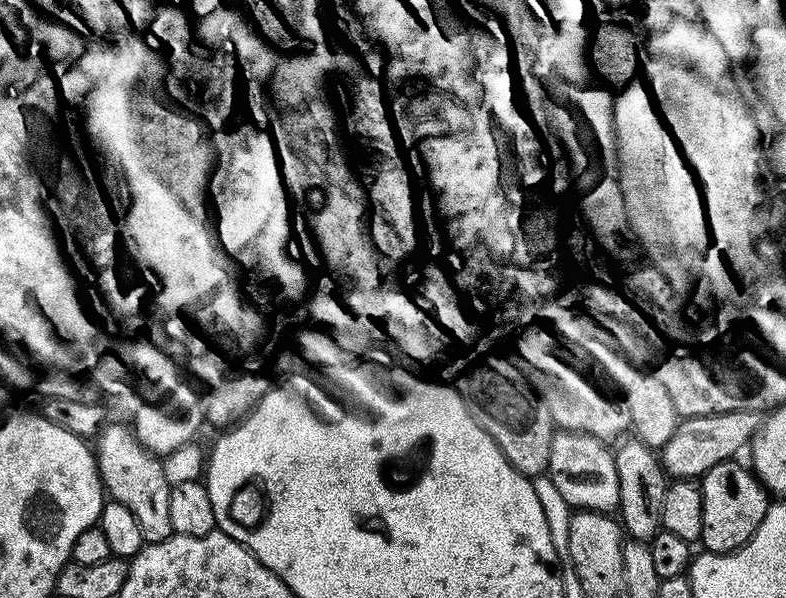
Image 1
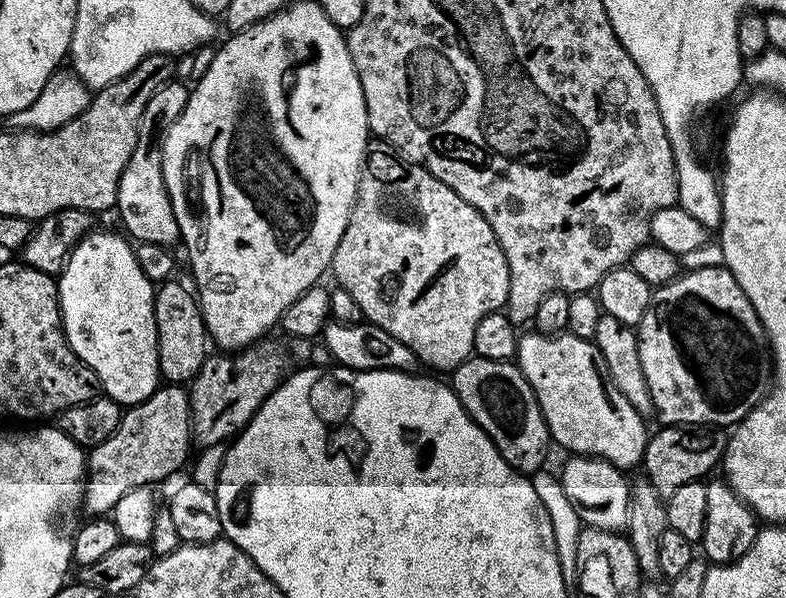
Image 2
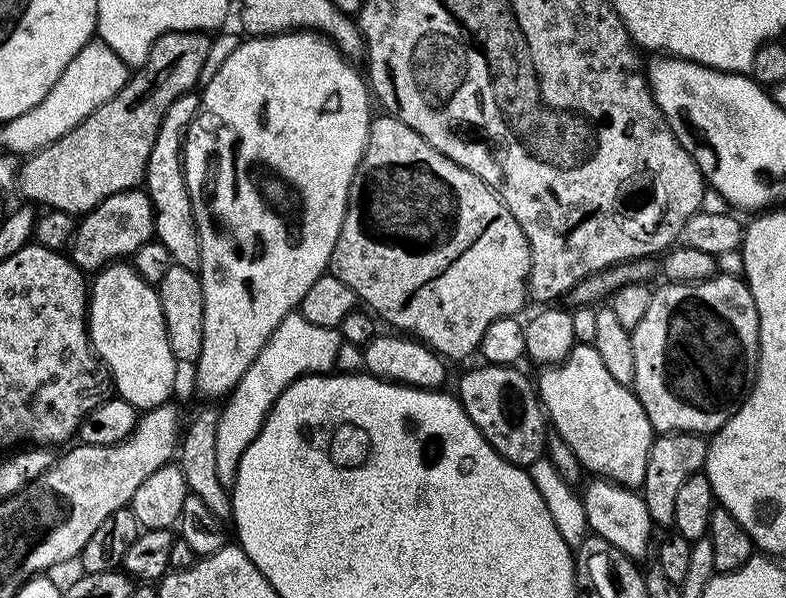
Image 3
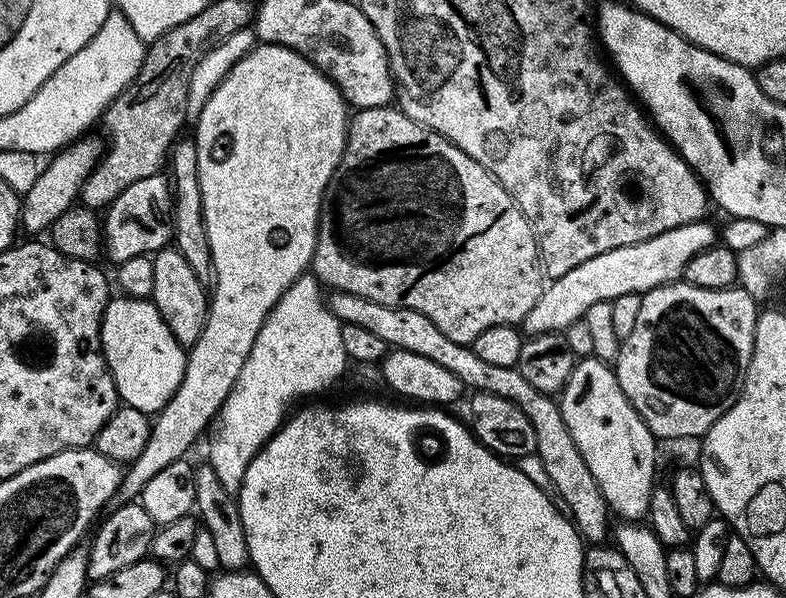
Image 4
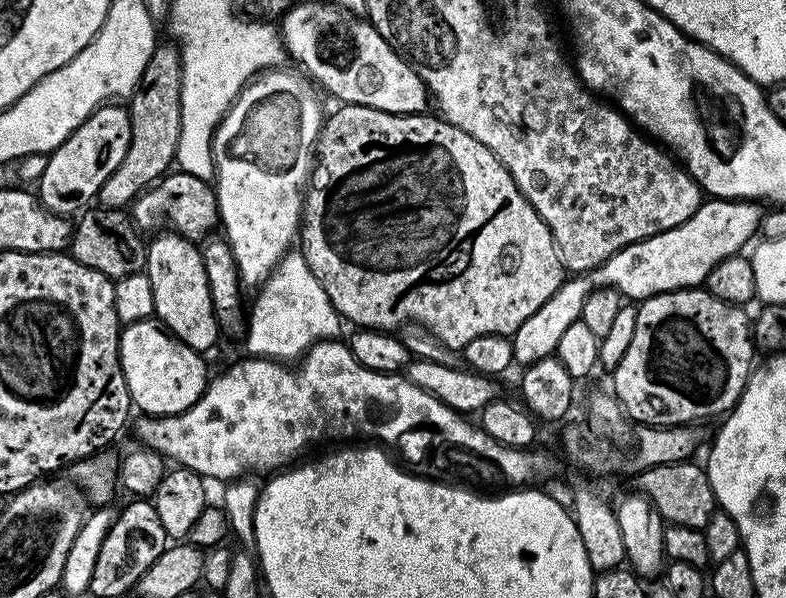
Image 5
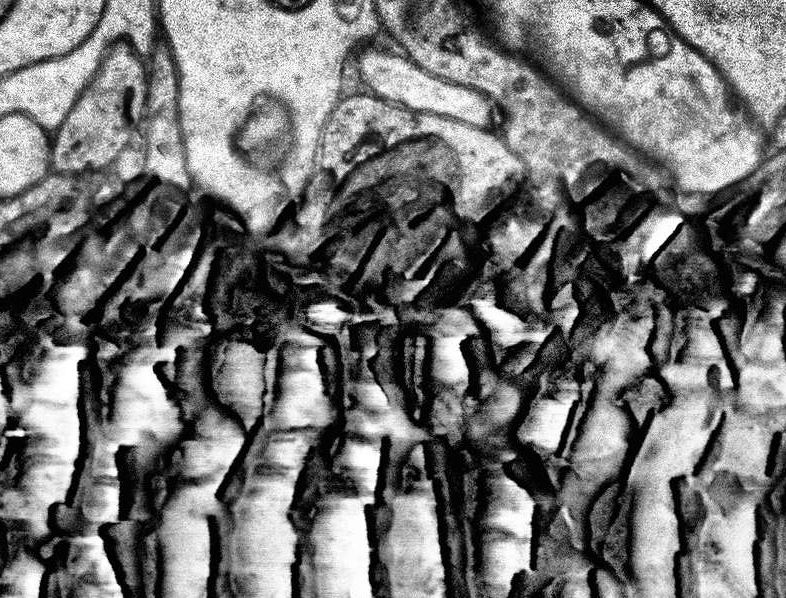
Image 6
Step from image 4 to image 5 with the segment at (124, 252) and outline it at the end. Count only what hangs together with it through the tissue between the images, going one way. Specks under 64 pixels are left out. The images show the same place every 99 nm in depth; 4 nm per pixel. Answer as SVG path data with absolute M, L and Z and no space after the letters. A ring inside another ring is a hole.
M179 170L167 173L141 192L130 206L130 215L135 227L141 231L155 231L164 221L167 227L194 242L209 235L209 231L219 223L215 189L203 177Z

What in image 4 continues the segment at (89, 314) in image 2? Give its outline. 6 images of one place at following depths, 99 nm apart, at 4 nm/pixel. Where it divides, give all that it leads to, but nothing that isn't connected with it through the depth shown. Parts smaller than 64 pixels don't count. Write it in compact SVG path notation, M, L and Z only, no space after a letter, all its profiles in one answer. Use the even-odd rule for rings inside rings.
M125 294L109 299L102 326L100 327L100 350L104 361L112 372L119 399L129 408L137 408L149 414L155 414L166 406L166 402L178 390L184 377L184 367L188 361L185 345L179 344L170 334L166 322L158 314L151 299L136 299Z

